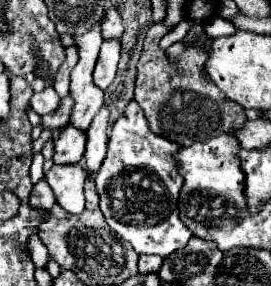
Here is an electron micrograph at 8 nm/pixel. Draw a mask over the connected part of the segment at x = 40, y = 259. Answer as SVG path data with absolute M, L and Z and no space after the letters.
M33 235L29 239L29 253L31 253L31 259L33 259L35 267L45 267L47 265L49 253L47 253L47 247L41 243L41 239L37 235Z

